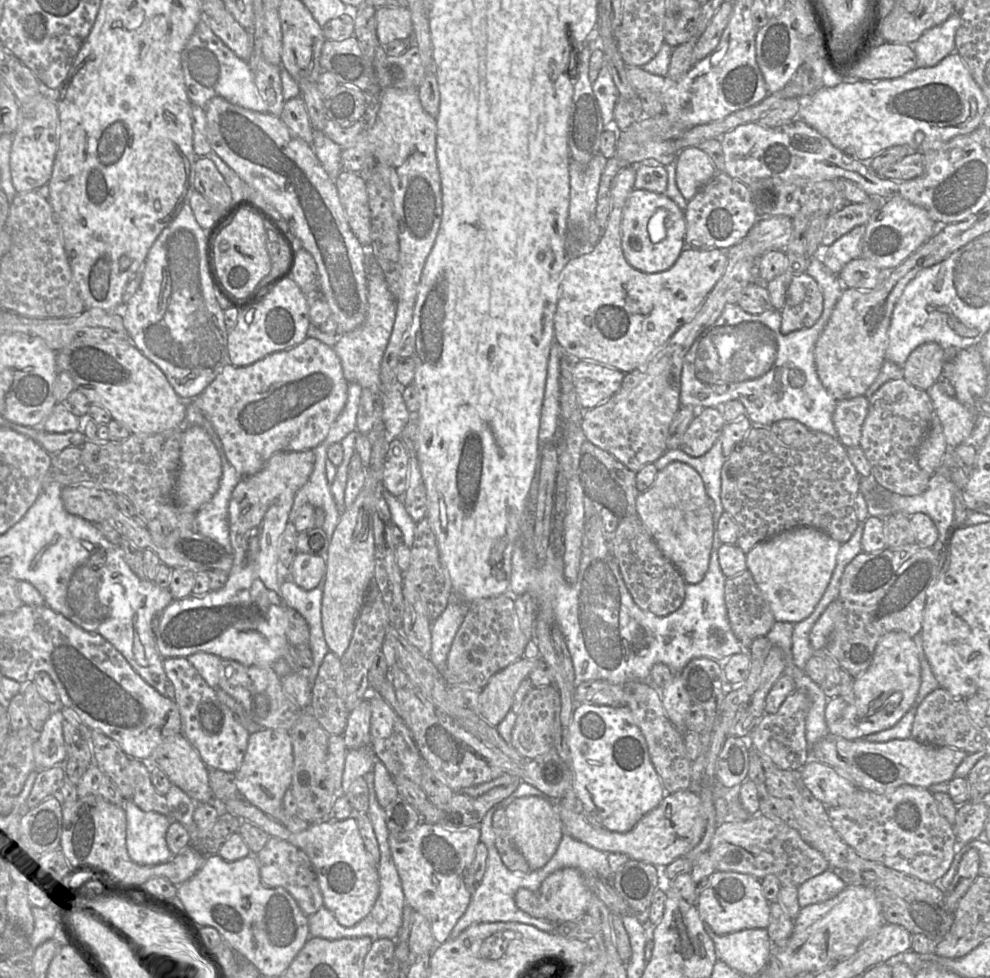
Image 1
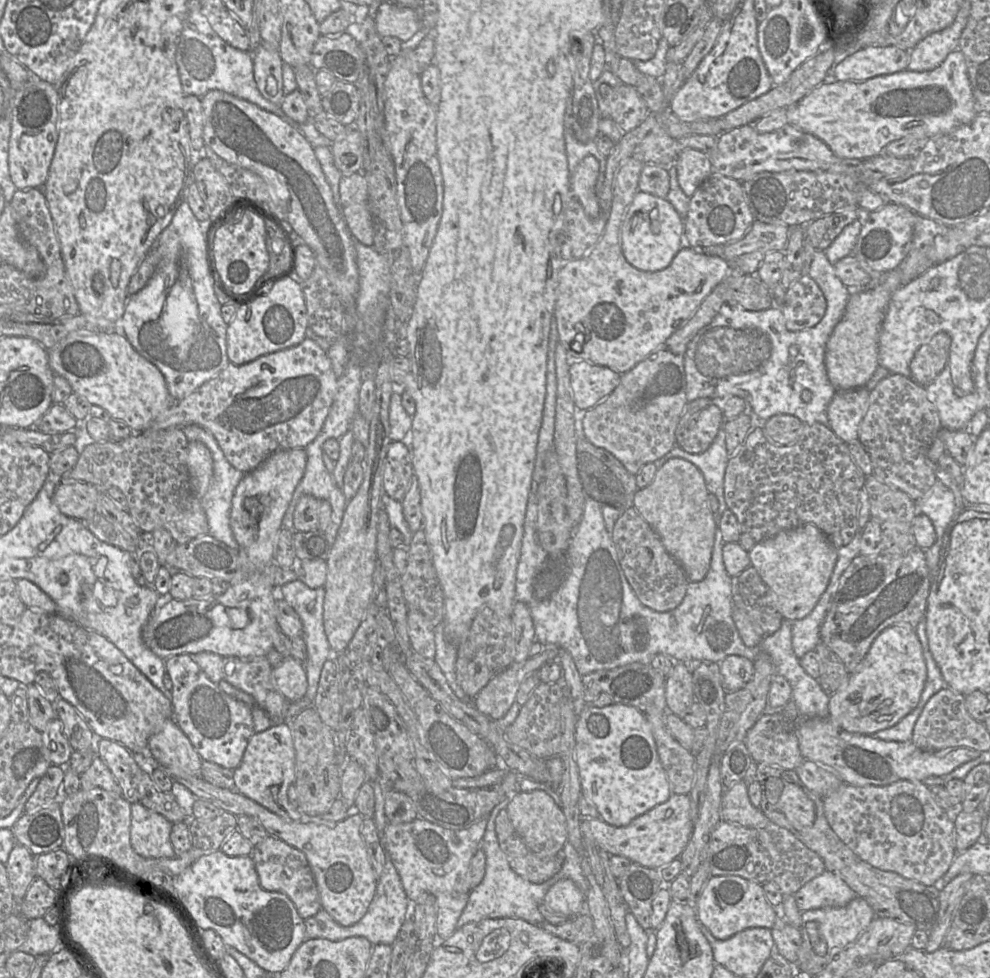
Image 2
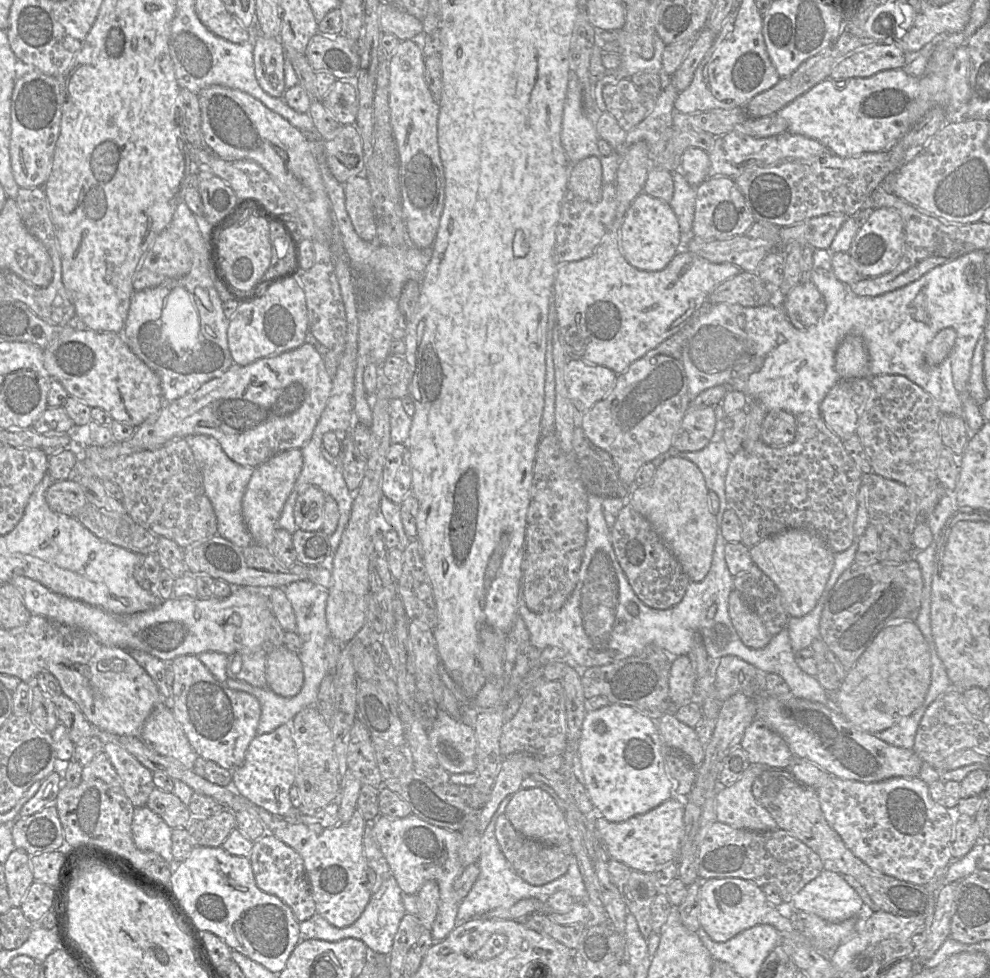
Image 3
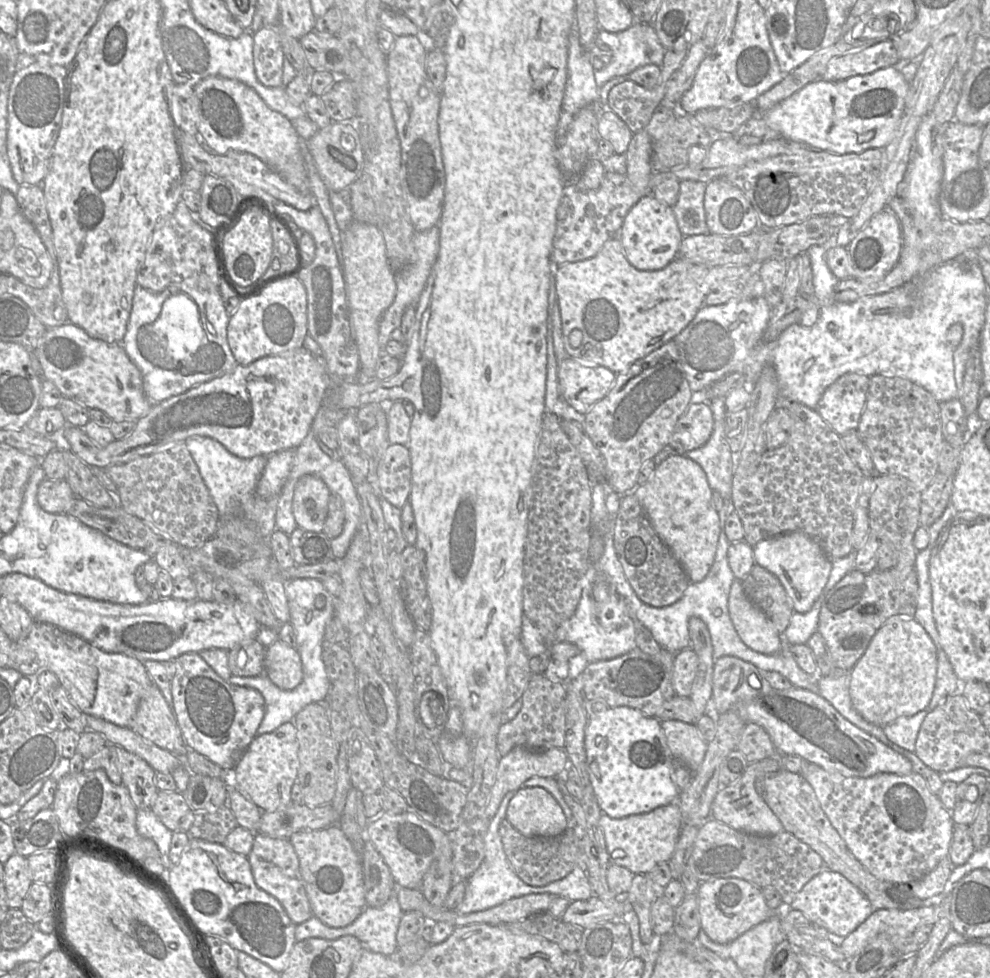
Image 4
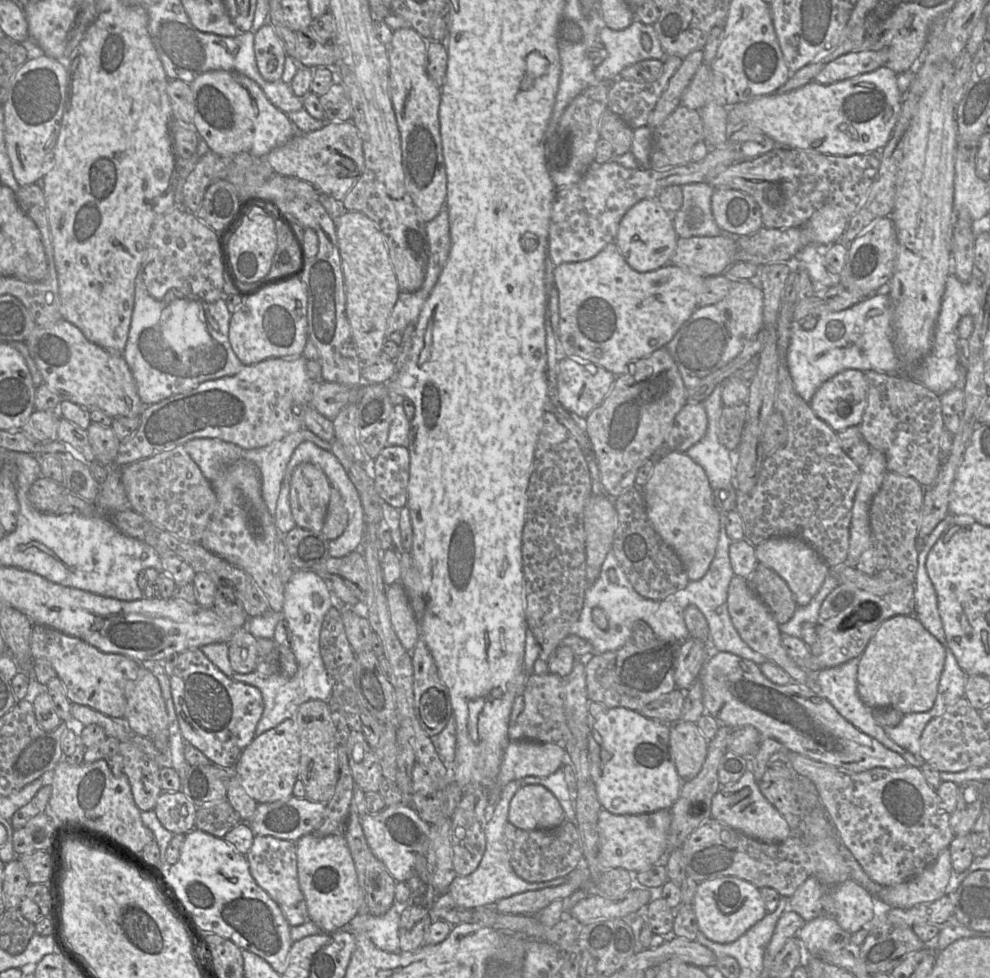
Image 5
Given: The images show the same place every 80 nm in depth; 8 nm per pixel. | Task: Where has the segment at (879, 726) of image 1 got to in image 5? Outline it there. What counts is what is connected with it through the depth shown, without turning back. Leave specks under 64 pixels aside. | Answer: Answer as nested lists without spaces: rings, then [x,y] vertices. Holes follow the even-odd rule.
[[[896,615],[885,620],[860,655],[857,691],[872,709],[893,707],[903,714],[932,708],[946,653],[943,645],[915,615]]]

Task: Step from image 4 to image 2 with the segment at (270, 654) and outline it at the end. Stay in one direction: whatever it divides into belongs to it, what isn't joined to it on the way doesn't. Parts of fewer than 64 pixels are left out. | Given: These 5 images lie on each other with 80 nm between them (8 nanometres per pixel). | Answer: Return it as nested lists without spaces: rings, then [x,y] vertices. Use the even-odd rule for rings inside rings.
[[[292,656],[284,657],[281,664],[272,669],[272,682],[289,702],[300,700],[308,686],[304,664]]]

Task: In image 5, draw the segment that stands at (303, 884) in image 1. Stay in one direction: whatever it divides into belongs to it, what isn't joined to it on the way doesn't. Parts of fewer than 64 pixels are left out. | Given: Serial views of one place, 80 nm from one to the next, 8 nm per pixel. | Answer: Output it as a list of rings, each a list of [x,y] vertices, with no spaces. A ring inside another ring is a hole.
[[[255,835],[246,859],[252,877],[278,904],[291,927],[302,925],[310,920],[306,900],[299,885],[295,842],[277,839],[273,836]]]

